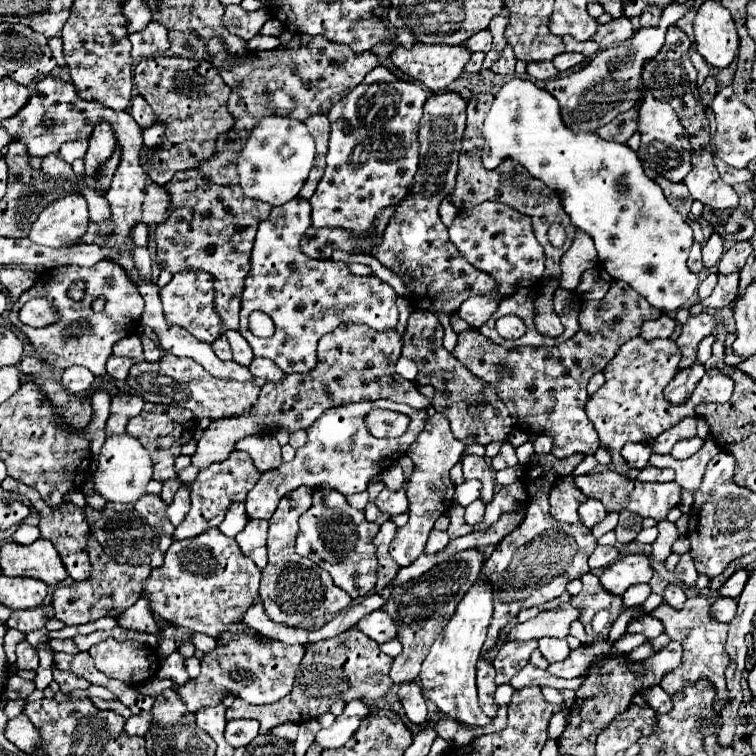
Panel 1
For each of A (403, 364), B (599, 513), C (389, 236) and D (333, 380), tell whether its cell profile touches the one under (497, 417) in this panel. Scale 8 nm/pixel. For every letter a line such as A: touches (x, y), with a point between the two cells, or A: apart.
A: touches (414, 362)
B: apart
C: touches (424, 310)
D: touches (402, 344)

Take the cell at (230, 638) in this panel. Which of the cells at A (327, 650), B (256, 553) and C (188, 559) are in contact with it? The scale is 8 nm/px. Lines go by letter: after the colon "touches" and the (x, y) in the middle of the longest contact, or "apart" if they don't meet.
A: touches (283, 696)
B: apart
C: touches (229, 628)

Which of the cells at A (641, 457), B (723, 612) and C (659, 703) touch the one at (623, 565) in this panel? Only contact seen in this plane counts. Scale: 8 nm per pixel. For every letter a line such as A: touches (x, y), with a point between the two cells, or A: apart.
A: apart
B: apart
C: apart

